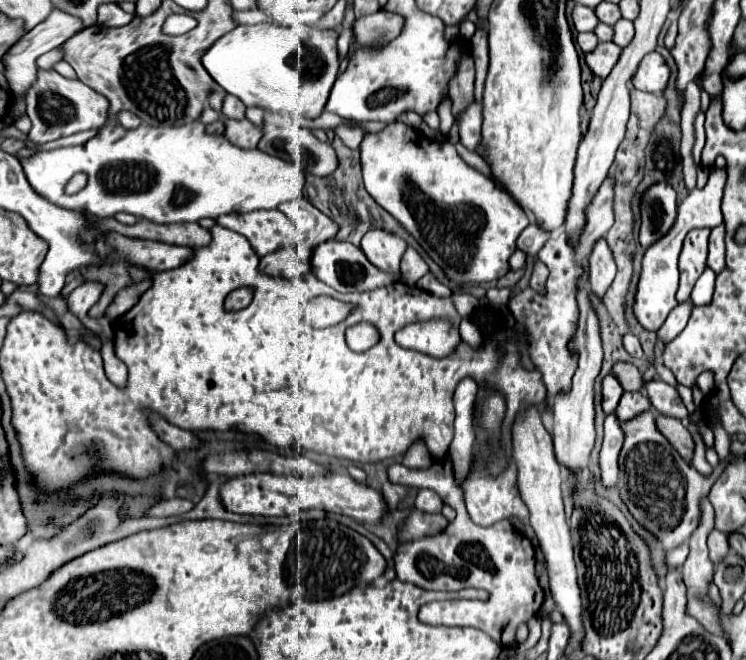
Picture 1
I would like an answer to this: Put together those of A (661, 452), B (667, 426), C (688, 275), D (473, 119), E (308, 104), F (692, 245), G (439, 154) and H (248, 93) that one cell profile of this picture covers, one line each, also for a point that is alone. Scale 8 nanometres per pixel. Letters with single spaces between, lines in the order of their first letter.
A
B
C F
D
E H
G

